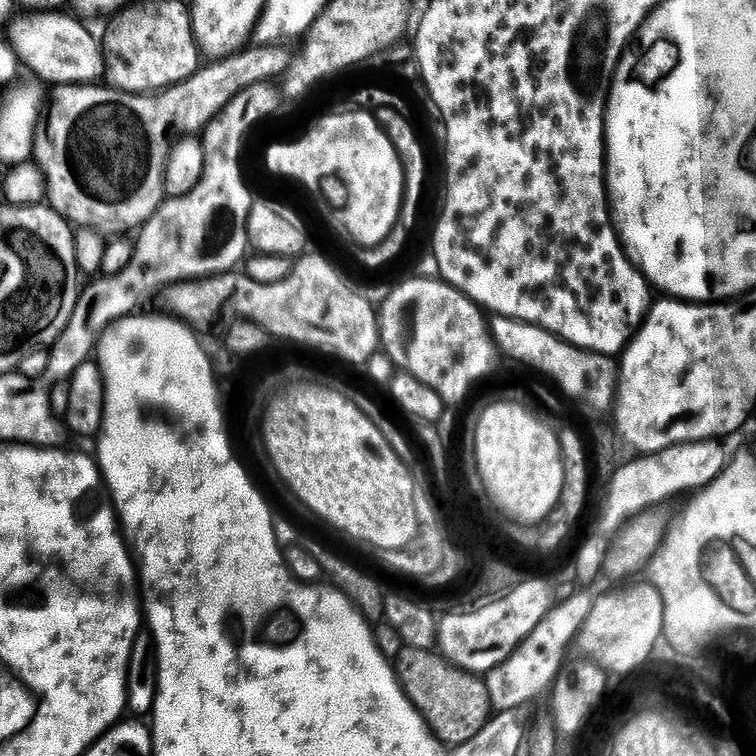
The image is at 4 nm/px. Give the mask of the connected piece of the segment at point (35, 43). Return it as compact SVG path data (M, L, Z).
M60 10L47 11L29 11L28 16L17 15L15 19L7 25L6 36L7 43L12 45L16 52L19 63L24 64L32 72L37 72L41 76L41 81L49 80L52 86L63 86L66 84L87 84L95 81L104 70L104 55L102 53L101 43L88 33L88 28L75 15L63 16L64 12Z

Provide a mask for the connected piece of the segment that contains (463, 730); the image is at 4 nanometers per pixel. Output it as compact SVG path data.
M404 646L394 660L396 679L408 701L420 711L429 728L443 744L470 742L488 724L494 709L485 681L477 673L452 664L436 650Z

